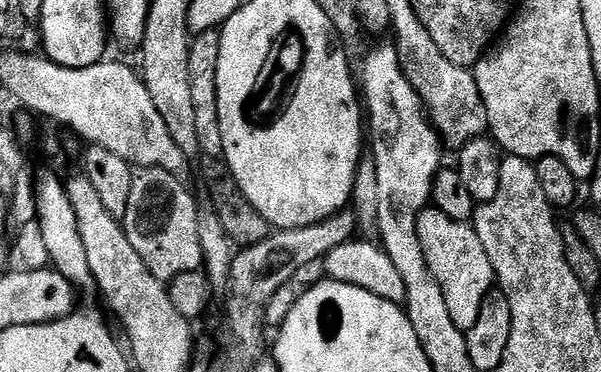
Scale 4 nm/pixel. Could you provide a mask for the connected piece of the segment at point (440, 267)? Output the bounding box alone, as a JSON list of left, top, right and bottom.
[418,208,494,331]

